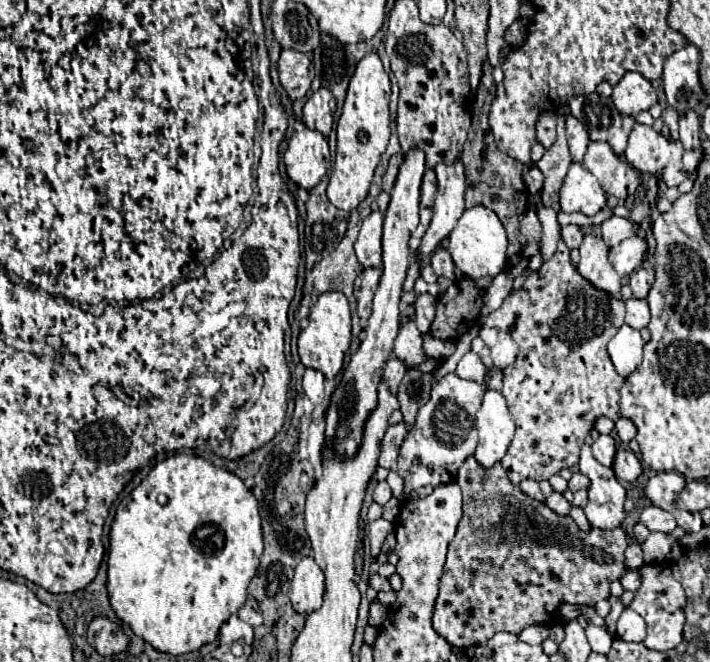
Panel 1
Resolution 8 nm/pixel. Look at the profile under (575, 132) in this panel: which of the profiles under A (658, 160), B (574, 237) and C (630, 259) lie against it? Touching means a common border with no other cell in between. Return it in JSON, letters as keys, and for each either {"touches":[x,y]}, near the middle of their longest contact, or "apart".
{"A":"apart","B":"apart","C":"apart"}

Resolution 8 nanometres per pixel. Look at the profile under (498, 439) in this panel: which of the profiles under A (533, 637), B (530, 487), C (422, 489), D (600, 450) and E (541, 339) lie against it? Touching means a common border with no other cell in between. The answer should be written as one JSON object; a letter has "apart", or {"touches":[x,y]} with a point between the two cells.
{"A":"apart","B":"apart","C":{"touches":[475,421]},"D":"apart","E":{"touches":[512,421]}}

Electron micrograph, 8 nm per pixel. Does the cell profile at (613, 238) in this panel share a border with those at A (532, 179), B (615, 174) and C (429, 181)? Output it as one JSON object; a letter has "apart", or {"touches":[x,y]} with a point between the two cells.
{"A":"apart","B":"apart","C":"apart"}

